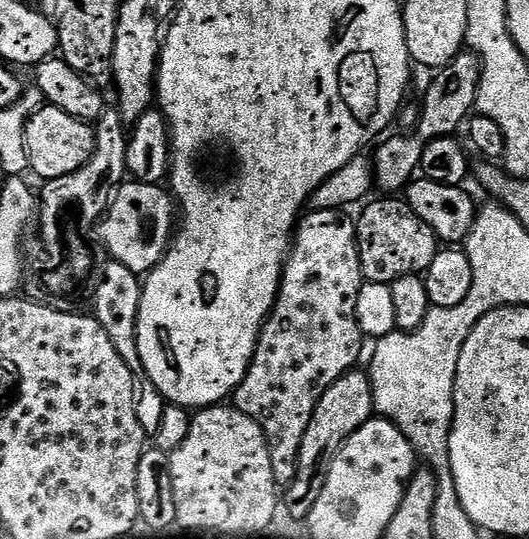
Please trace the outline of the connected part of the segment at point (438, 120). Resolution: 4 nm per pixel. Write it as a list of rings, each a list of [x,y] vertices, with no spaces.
[[[473,53],[457,55],[447,67],[441,68],[438,75],[430,83],[426,96],[422,99],[422,120],[418,123],[418,135],[398,135],[377,144],[378,149],[372,154],[372,166],[374,168],[374,179],[377,188],[385,194],[392,195],[405,190],[415,178],[417,171],[421,168],[422,151],[431,139],[444,139],[455,134],[458,126],[465,124],[471,118],[478,101],[478,86],[482,76],[482,61]]]

